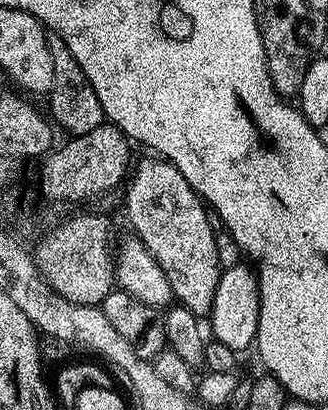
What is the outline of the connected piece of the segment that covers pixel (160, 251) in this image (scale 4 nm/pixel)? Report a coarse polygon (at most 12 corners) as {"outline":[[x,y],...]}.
{"outline":[[165,158],[135,163],[126,216],[205,317],[223,269],[215,225]]}

